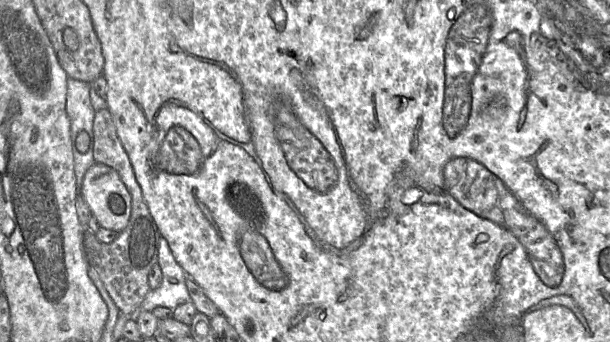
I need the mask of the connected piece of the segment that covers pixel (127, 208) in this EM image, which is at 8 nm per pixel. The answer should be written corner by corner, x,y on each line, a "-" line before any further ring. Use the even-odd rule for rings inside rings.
94,162
79,190
101,227
120,233
131,214
131,194
113,168

